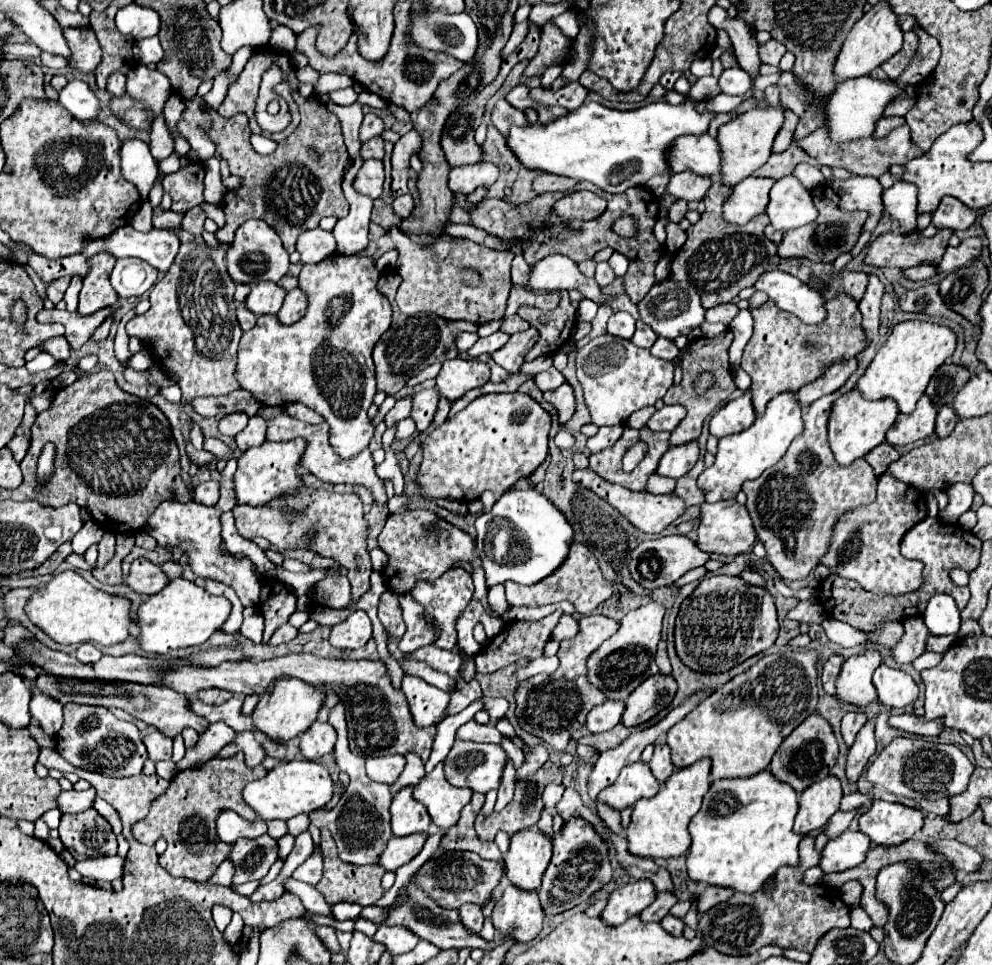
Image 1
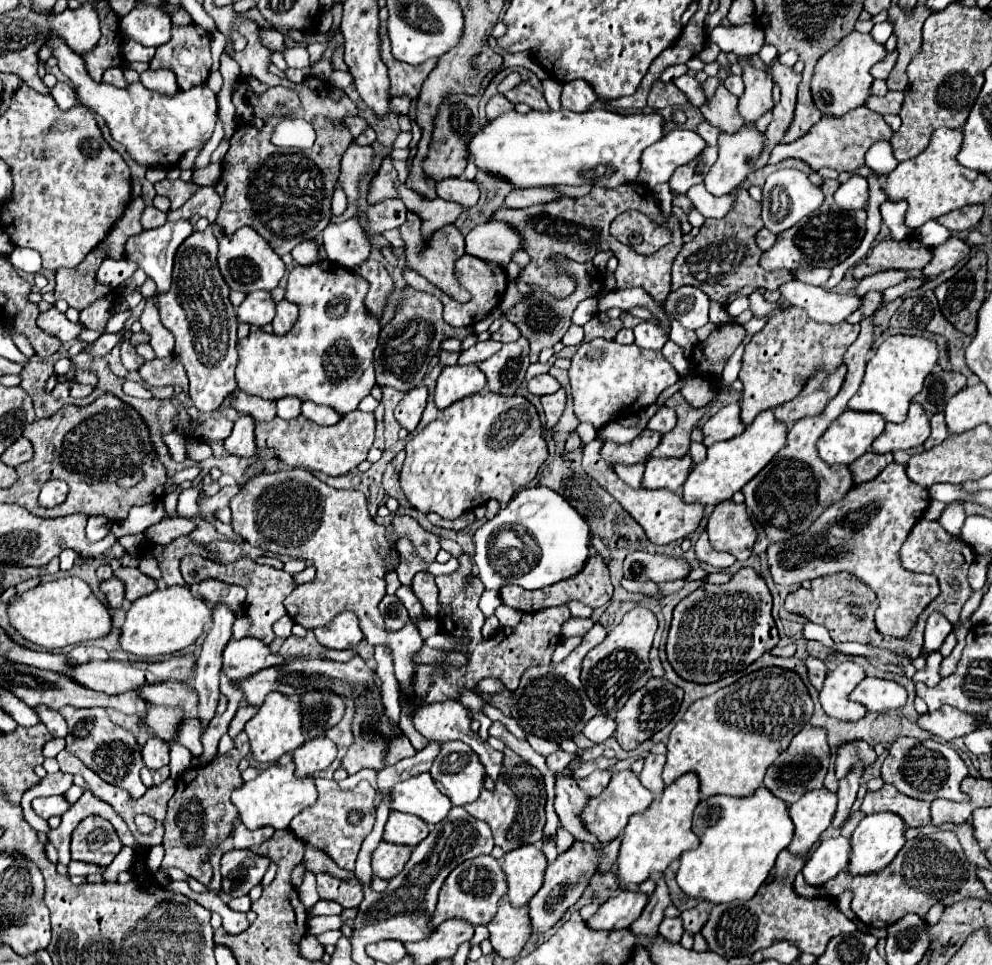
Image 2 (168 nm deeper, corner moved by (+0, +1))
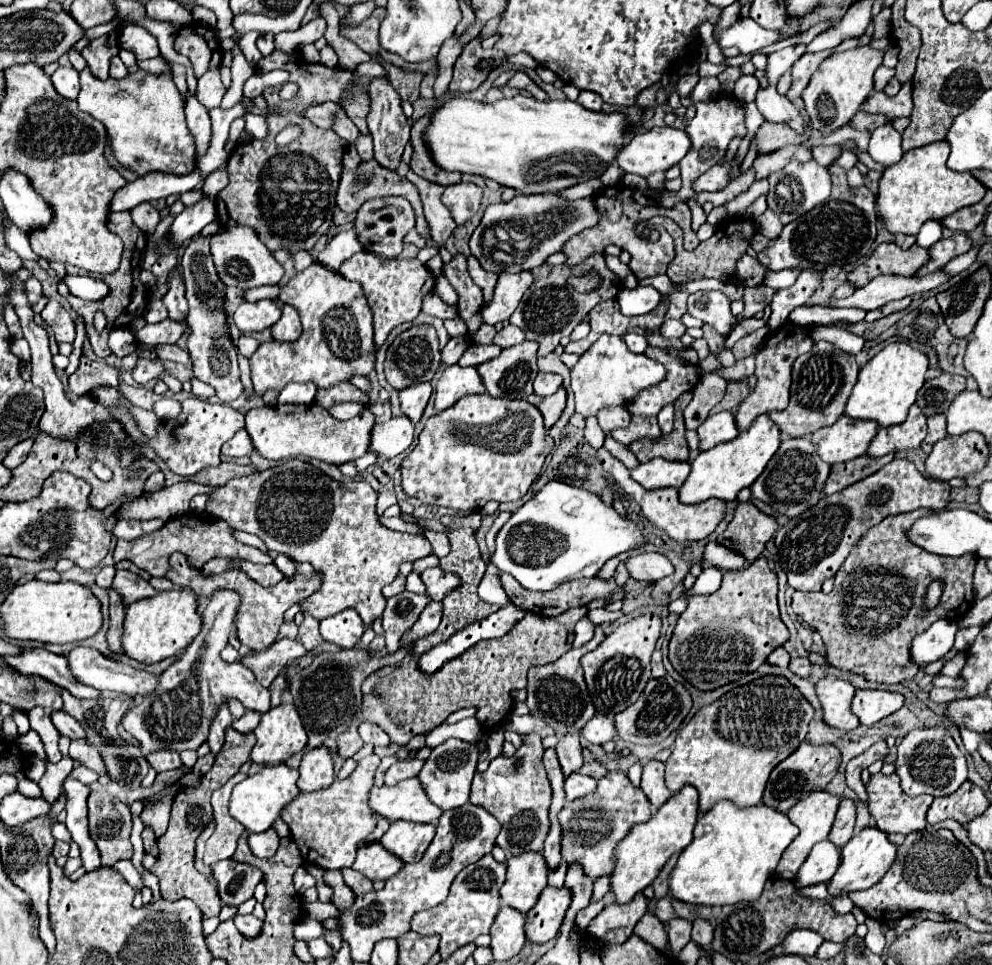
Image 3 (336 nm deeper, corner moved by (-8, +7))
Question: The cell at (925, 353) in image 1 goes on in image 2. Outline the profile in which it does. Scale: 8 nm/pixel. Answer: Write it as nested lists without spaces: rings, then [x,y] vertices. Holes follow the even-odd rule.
[[[891,335],[887,337],[875,355],[867,363],[867,371],[859,391],[849,401],[849,409],[855,411],[875,411],[885,417],[885,421],[901,423],[907,419],[907,409],[911,399],[921,391],[925,377],[939,361],[939,349],[933,339],[915,335]]]

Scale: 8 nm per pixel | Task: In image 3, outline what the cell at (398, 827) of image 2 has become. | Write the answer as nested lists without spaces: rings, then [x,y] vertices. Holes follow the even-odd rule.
[[[397,821],[381,837],[381,845],[403,863],[417,863],[421,861],[433,837],[435,825],[413,825],[407,821]]]

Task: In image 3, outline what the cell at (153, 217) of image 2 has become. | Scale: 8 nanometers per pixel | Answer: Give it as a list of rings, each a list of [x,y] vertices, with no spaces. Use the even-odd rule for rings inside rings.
[[[141,203],[131,211],[133,223],[145,233],[151,235],[159,223],[159,211],[151,203]]]

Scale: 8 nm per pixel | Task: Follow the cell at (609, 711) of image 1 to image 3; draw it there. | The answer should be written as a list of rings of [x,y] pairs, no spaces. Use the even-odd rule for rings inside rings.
[[[595,715],[587,725],[583,727],[583,737],[593,745],[603,745],[615,737],[613,729],[613,717],[609,715]]]

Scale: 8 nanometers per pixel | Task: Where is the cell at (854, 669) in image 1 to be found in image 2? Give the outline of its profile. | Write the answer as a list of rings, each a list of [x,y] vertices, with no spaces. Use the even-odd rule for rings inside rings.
[[[853,661],[837,665],[837,669],[827,675],[825,685],[819,693],[825,713],[841,721],[861,719],[867,713],[867,709],[861,703],[851,701],[849,695],[863,679],[865,679],[865,669],[861,665]]]

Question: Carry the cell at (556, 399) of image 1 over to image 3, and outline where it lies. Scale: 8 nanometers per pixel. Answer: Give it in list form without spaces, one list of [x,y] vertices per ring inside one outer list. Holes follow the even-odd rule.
[[[557,389],[557,393],[553,393],[551,397],[537,397],[535,393],[527,399],[529,403],[533,403],[541,415],[543,415],[543,423],[545,429],[551,429],[551,425],[561,417],[563,409],[565,409],[565,389]]]

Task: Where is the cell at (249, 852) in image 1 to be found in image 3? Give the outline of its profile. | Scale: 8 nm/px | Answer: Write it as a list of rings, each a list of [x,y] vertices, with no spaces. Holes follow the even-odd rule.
[[[231,859],[211,865],[211,873],[217,879],[219,899],[225,905],[233,907],[251,899],[257,883],[261,881],[259,869],[249,869],[245,863],[237,863]]]

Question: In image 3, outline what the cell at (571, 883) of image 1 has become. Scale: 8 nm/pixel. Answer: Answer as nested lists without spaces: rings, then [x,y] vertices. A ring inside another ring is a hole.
[[[545,887],[537,905],[525,915],[527,941],[547,943],[549,939],[553,939],[563,923],[569,901],[571,901],[569,889]]]

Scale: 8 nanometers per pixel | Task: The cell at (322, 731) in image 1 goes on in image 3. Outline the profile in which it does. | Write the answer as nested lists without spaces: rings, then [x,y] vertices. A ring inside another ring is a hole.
[[[323,747],[307,751],[303,755],[299,773],[301,773],[301,777],[297,781],[297,787],[299,787],[301,793],[311,793],[311,791],[327,789],[335,781],[333,753],[329,753]]]

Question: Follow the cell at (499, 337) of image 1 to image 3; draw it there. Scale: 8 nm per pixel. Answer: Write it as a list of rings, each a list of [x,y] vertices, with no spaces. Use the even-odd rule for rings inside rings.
[[[469,345],[469,349],[463,353],[463,357],[459,359],[457,365],[461,367],[477,367],[489,359],[495,359],[501,353],[501,349],[497,345]]]

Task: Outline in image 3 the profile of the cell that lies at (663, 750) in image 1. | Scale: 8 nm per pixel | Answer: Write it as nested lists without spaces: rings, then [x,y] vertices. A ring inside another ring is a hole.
[[[649,761],[643,767],[643,779],[641,779],[641,789],[645,797],[649,799],[653,811],[657,811],[669,797],[669,789],[665,787],[665,765],[659,761]]]

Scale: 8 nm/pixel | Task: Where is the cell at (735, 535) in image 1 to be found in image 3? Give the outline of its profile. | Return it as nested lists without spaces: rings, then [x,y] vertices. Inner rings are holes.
[[[749,501],[749,503],[739,503],[733,521],[717,541],[741,553],[747,561],[755,561],[775,531],[777,531],[777,521],[761,513]]]

